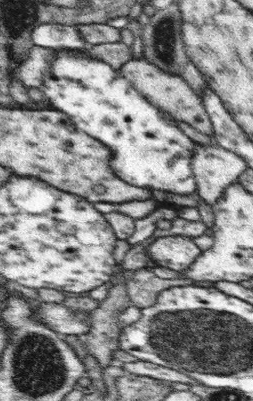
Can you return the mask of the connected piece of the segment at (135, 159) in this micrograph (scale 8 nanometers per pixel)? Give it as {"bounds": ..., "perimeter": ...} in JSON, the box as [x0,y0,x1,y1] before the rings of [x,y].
{"bounds":[41,50,198,195],"perimeter":[[[57,50],[53,66],[43,77],[41,90],[55,109],[69,115],[77,129],[111,149],[111,171],[119,179],[173,195],[198,194],[197,180],[191,172],[195,142],[177,126],[179,121],[175,117],[149,102],[119,70],[92,59],[86,51]]]}

